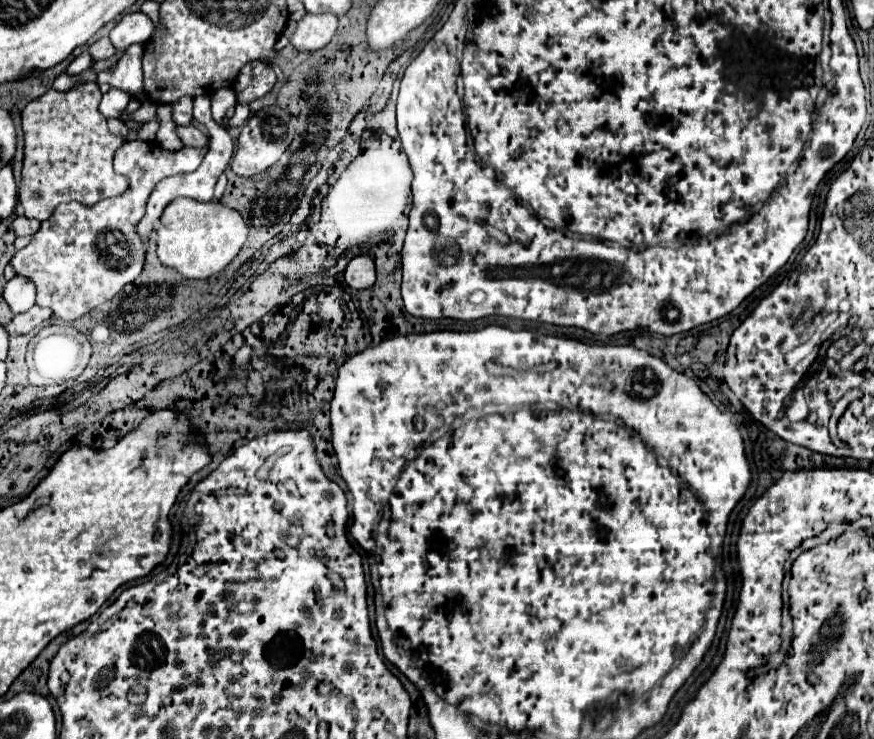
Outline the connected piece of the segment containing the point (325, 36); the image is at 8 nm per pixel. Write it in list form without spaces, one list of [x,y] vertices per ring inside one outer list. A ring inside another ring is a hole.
[[[306,13],[296,23],[296,31],[290,35],[290,43],[298,51],[318,51],[330,43],[330,39],[336,33],[336,27],[338,27],[336,15]]]

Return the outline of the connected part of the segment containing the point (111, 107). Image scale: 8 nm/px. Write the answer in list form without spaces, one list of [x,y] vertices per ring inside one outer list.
[[[110,89],[106,95],[102,95],[102,103],[100,103],[100,113],[104,115],[104,117],[118,117],[124,109],[126,109],[126,105],[128,105],[128,101],[132,99],[132,95],[128,93],[128,91],[122,91],[122,89]]]

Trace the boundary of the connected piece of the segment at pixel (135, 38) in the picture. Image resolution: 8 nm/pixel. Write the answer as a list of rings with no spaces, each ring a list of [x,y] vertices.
[[[142,11],[124,15],[116,27],[110,31],[110,39],[118,51],[126,51],[134,43],[146,43],[146,39],[152,37],[154,25],[148,15]]]

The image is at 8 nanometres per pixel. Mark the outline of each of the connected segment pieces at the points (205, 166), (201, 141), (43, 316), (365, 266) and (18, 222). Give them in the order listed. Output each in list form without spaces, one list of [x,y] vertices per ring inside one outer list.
[[[202,95],[202,97],[194,99],[194,119],[200,121],[200,123],[204,123],[206,129],[210,131],[210,137],[212,137],[212,139],[210,139],[210,149],[208,149],[204,161],[200,163],[200,167],[198,167],[196,171],[184,173],[184,175],[174,175],[174,177],[170,177],[170,179],[162,179],[162,183],[158,183],[158,187],[154,187],[154,191],[152,191],[152,195],[150,195],[150,201],[148,201],[148,207],[146,207],[146,215],[144,215],[144,219],[142,219],[142,223],[138,225],[138,233],[142,235],[142,239],[148,239],[148,237],[150,237],[156,219],[162,215],[164,207],[166,207],[172,199],[176,199],[176,197],[192,197],[192,199],[196,199],[196,201],[212,201],[212,199],[214,199],[214,185],[216,185],[218,177],[224,173],[226,165],[230,163],[234,143],[230,141],[228,131],[226,131],[224,127],[220,127],[220,125],[214,123],[214,119],[212,119],[212,115],[210,115],[210,97],[208,97],[208,95],[206,95],[206,97]]]
[[[194,125],[186,127],[176,127],[176,135],[182,139],[186,147],[204,147],[208,143],[208,137]]]
[[[34,305],[32,309],[28,309],[26,313],[20,313],[12,319],[12,325],[14,325],[14,331],[18,335],[24,335],[24,333],[30,333],[34,331],[36,327],[40,327],[44,321],[48,321],[52,317],[52,311],[48,307],[38,307]]]
[[[358,255],[354,257],[344,273],[344,281],[352,289],[368,289],[376,281],[376,271],[374,271],[374,261],[368,255]]]
[[[16,217],[12,221],[12,227],[16,231],[18,237],[22,235],[34,235],[40,229],[40,221],[38,219],[28,219],[28,217]]]

